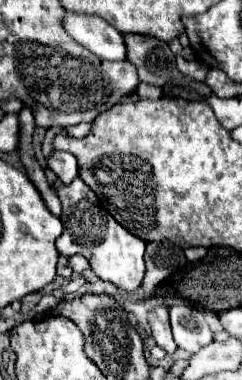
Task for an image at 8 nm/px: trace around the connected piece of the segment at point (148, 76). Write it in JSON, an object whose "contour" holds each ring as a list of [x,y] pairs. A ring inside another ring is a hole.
{"contour":[[[125,35],[127,61],[131,61],[139,71],[139,81],[149,85],[165,85],[169,81],[181,85],[181,73],[175,67],[175,55],[165,41],[147,35]]]}

